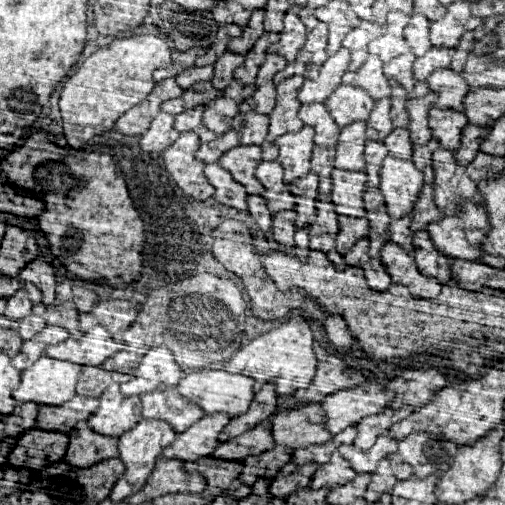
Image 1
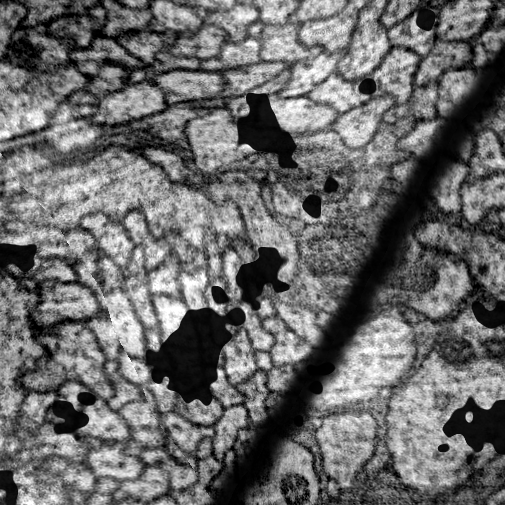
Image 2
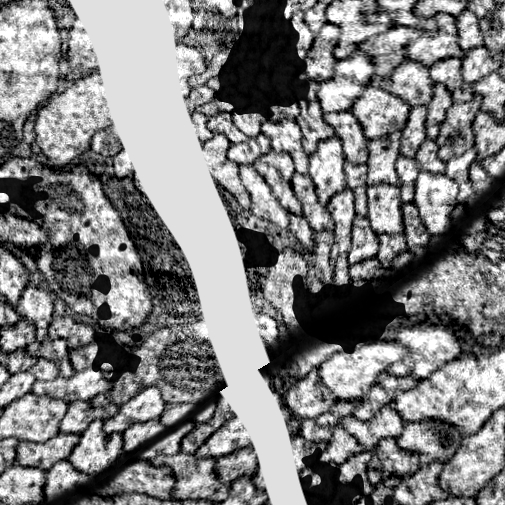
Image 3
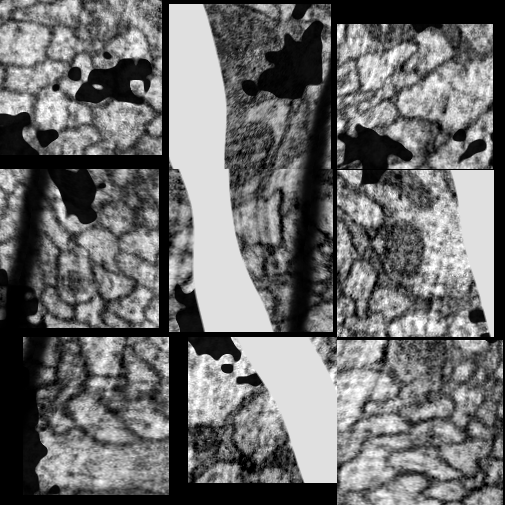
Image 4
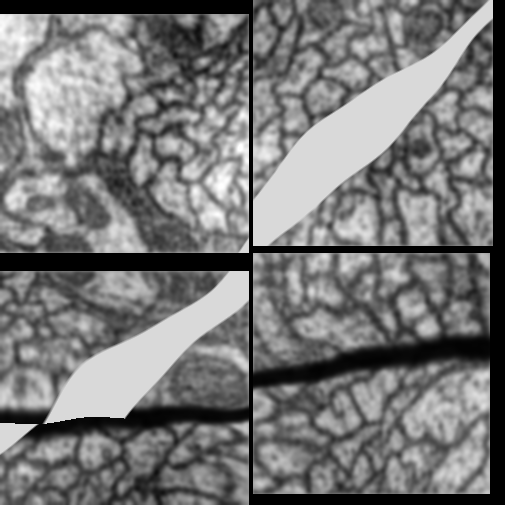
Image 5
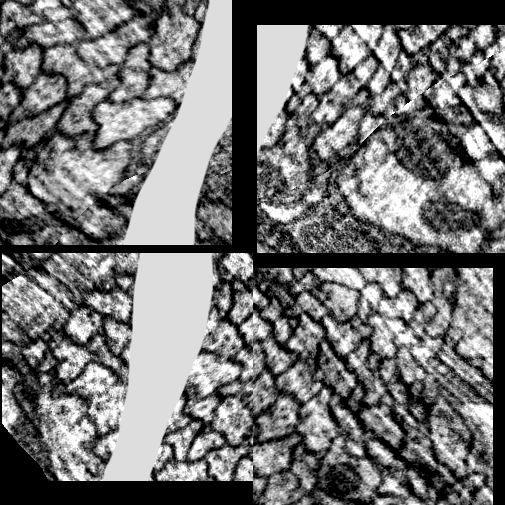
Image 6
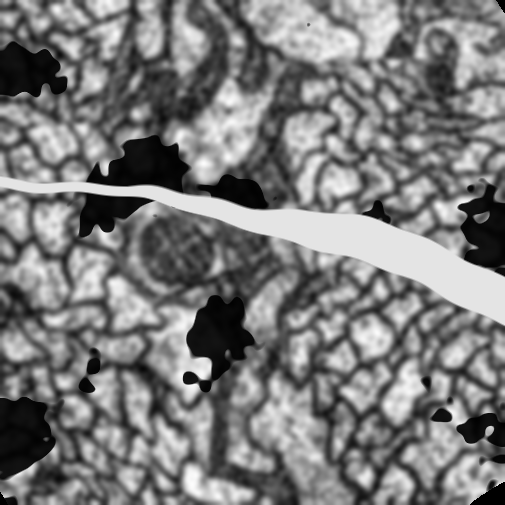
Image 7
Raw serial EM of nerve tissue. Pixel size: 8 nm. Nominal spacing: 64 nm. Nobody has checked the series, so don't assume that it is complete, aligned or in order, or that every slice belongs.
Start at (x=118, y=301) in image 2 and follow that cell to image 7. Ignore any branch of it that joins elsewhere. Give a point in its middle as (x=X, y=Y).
(x=397, y=405)

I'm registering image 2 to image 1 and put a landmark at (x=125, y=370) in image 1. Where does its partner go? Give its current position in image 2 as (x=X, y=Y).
(x=392, y=121)

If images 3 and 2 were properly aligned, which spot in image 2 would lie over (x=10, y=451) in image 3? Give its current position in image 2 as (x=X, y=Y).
(x=478, y=53)

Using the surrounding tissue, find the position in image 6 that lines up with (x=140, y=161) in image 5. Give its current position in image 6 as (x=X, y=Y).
(x=421, y=280)

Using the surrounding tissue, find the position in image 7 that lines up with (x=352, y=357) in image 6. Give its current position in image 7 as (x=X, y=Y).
(x=401, y=174)

